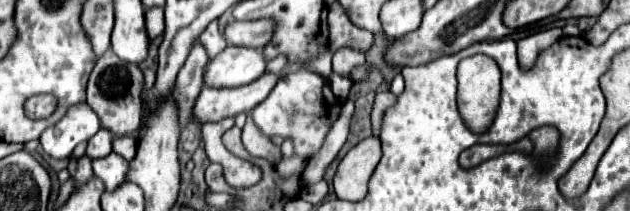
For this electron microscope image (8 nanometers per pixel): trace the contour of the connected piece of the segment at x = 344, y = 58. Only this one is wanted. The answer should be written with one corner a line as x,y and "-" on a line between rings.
347,47
335,52
332,59
332,70
349,79
351,79
351,71
366,61
364,53

